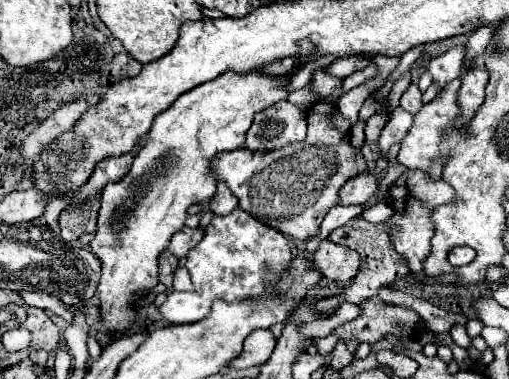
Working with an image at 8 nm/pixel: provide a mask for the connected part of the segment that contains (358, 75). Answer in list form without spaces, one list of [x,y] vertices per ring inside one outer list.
[[[370,62],[370,66],[366,68],[366,70],[360,70],[360,72],[354,72],[354,74],[350,74],[346,80],[344,80],[344,86],[342,86],[342,92],[340,96],[343,96],[348,90],[352,90],[352,88],[356,88],[356,86],[360,86],[362,82],[366,82],[368,78],[372,78],[376,74],[376,66]]]

